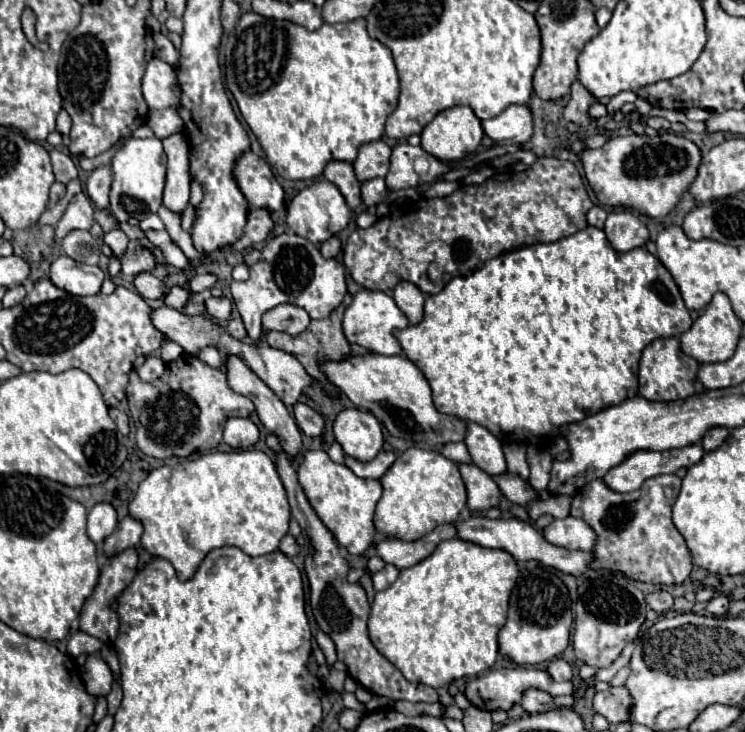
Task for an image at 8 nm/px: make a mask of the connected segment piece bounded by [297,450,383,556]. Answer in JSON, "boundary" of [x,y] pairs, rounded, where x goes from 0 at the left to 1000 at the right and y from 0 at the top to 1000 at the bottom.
{"boundary":[[[434,615],[409,617],[399,639],[399,653],[417,694],[426,699],[431,713],[447,727],[452,740],[463,746],[466,754],[474,760],[490,757],[490,751],[498,746],[506,730],[501,719],[501,702],[503,702],[506,678],[511,678],[514,672],[511,658],[487,656],[477,650],[463,634],[450,634]]]}

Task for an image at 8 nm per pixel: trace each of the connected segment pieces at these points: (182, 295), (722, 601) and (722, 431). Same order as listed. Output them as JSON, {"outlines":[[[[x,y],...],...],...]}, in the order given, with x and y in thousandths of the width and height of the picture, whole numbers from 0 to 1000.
{"outlines":[[[[232,391],[224,402],[221,402],[221,415],[227,421],[235,421],[235,423],[246,423],[246,418],[254,413],[254,399],[240,393],[240,391]]],[[[964,813],[953,820],[953,837],[968,843],[977,839],[979,818],[973,813]]],[[[962,582],[962,585],[954,585],[954,587],[944,596],[944,601],[941,601],[946,617],[954,617],[954,615],[965,612],[965,609],[970,607],[970,601],[976,598],[976,593],[979,593],[976,585],[965,585],[965,582]]]]}

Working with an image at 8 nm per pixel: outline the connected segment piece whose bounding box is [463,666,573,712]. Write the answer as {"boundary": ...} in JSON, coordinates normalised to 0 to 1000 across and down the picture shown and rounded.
{"boundary":[[[694,910],[694,913],[670,913],[670,915],[664,913],[664,915],[656,915],[656,918],[635,926],[635,929],[627,929],[621,948],[627,951],[627,956],[635,964],[659,973],[659,970],[683,970],[689,962],[697,962],[702,945],[710,943],[710,940],[732,943],[740,951],[753,951],[753,948],[766,948],[769,945],[766,932],[745,932],[745,929],[740,929],[740,923],[732,915]]]}

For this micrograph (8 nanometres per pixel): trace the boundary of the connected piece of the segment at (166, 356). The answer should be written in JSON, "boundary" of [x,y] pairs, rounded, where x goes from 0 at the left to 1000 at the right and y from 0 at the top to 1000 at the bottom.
{"boundary":[[[221,464],[219,467],[219,473],[216,473],[216,492],[224,497],[224,495],[230,495],[230,492],[236,492],[246,484],[246,478],[235,470],[235,467],[230,464]]]}

